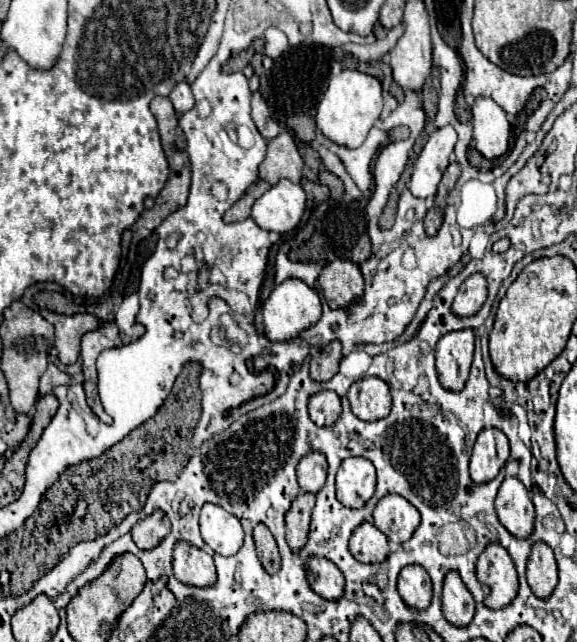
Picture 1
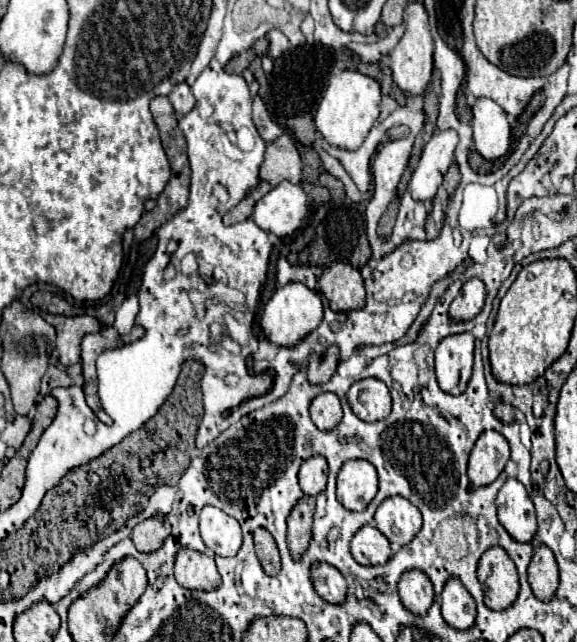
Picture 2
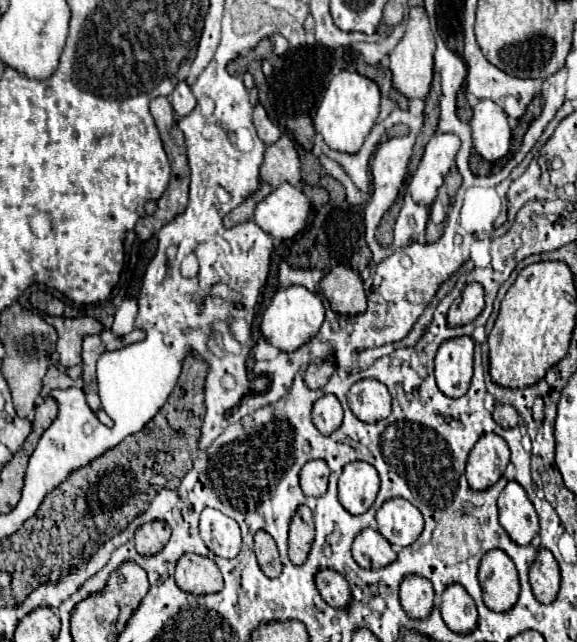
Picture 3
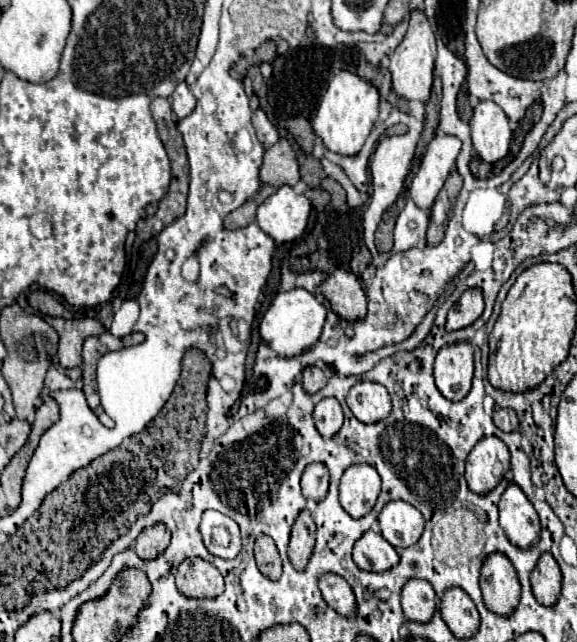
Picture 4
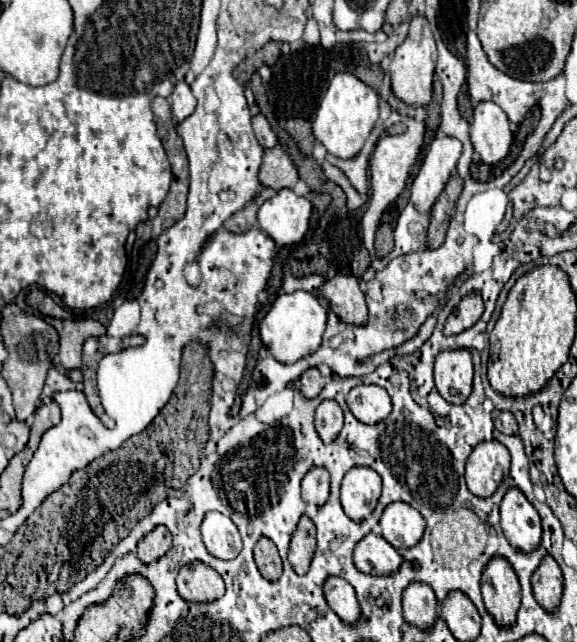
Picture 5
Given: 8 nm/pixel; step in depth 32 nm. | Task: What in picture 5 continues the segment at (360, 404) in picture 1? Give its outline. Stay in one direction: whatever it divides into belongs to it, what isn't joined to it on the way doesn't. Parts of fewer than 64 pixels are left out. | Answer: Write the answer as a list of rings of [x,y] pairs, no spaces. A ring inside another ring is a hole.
[[[356,386],[350,390],[346,404],[362,424],[378,424],[392,412],[390,396],[380,386]]]

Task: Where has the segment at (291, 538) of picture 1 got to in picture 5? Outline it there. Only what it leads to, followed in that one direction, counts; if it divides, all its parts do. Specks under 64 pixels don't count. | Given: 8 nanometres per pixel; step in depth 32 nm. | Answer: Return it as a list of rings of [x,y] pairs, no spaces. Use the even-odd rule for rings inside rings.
[[[304,516],[298,522],[298,528],[292,536],[290,550],[288,550],[288,560],[296,574],[304,576],[308,572],[314,552],[316,552],[316,528],[314,528],[312,520],[308,516]]]

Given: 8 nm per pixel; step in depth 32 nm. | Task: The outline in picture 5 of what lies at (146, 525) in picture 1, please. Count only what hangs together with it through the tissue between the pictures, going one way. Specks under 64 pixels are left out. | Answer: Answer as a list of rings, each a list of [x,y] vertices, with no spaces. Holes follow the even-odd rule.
[[[158,526],[138,542],[138,558],[144,564],[152,564],[164,556],[168,548],[172,548],[172,536],[164,526]]]

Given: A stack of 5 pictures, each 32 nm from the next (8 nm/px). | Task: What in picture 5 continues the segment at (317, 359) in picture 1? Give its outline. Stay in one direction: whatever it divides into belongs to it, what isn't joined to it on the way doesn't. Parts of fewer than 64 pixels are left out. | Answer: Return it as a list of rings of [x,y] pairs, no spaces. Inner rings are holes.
[[[310,368],[300,376],[300,392],[304,392],[308,400],[312,396],[318,396],[324,386],[326,386],[326,376],[318,368]]]

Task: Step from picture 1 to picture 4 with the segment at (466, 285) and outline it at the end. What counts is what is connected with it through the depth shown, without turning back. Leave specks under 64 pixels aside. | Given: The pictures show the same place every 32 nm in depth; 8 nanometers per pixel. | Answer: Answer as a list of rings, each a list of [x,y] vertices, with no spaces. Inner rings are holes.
[[[478,288],[466,290],[460,300],[452,306],[452,310],[448,312],[448,320],[446,320],[446,328],[448,332],[454,330],[462,330],[470,324],[474,324],[484,312],[484,300]]]

